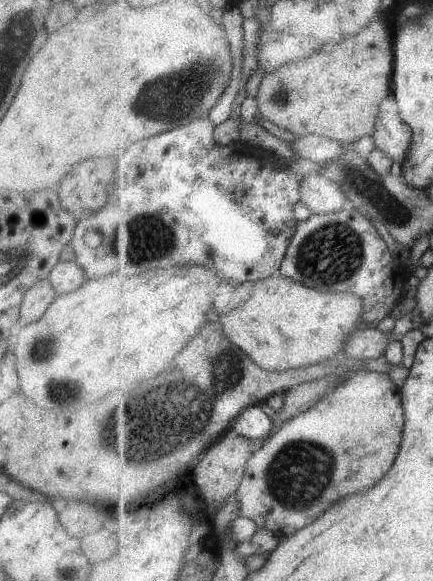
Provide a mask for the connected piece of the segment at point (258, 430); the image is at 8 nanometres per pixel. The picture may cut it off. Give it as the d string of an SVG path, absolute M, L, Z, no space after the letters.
M261 404L242 410L240 415L234 419L231 427L234 434L264 441L268 440L276 429L272 418L262 410Z

